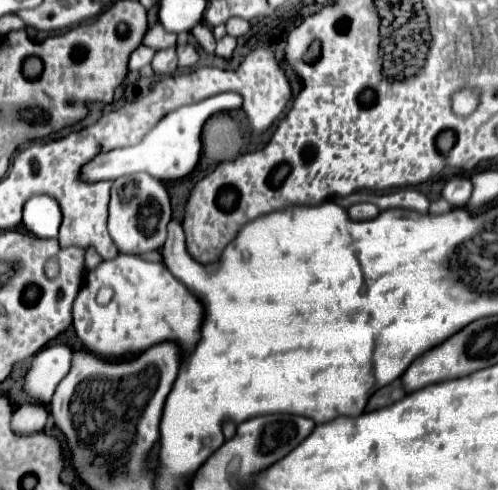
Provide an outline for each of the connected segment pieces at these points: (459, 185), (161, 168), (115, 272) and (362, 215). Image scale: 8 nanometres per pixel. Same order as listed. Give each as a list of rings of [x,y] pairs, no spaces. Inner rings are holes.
[[[453,177],[447,181],[443,187],[443,197],[453,205],[453,207],[463,207],[471,199],[473,193],[473,183],[469,177]]]
[[[219,93],[215,97],[209,97],[201,103],[193,103],[189,107],[181,107],[173,113],[169,113],[161,123],[149,131],[137,145],[113,149],[109,153],[97,155],[91,163],[83,167],[85,181],[103,181],[103,179],[117,179],[131,173],[147,173],[159,181],[175,181],[187,177],[199,163],[201,157],[201,131],[205,121],[217,113],[217,111],[233,111],[243,105],[243,97],[239,93]]]
[[[117,255],[89,271],[73,305],[73,327],[83,345],[105,359],[127,359],[147,351],[159,343],[175,343],[181,349],[181,359],[187,357],[201,339],[203,305],[201,301],[171,275],[163,263],[151,263],[133,255]]]
[[[357,203],[357,205],[351,205],[347,209],[347,215],[353,221],[367,221],[367,219],[377,217],[379,215],[379,209],[375,205],[371,205],[371,203]]]

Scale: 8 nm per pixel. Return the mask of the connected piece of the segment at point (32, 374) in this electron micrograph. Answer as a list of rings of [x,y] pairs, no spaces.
[[[51,345],[33,357],[31,369],[25,375],[25,391],[29,397],[49,403],[57,383],[71,369],[73,349],[67,345]]]

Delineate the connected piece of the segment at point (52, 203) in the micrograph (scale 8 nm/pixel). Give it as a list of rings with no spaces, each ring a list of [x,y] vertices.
[[[33,195],[23,207],[23,225],[37,237],[57,237],[61,225],[59,203],[49,195]]]

